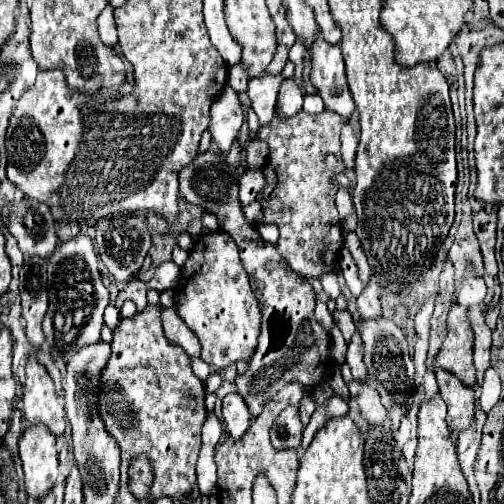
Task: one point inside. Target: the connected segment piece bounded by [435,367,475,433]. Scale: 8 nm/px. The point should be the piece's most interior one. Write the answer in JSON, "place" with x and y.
{"place":[460,402]}

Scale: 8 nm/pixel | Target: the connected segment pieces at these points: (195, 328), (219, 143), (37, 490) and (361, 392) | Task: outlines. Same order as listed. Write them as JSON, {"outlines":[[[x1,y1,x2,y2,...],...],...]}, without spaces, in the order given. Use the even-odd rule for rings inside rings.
{"outlines":[[[207,233,197,239,181,271,177,307,179,317,201,341,201,359,213,369,223,369,237,361,251,361,259,341,261,313,241,265,237,245,229,233]],[[225,85,225,89,211,105,211,119,209,119,209,133,211,133,213,145,223,155,229,155,229,149,243,125,243,117,245,115,239,105,237,93,229,85]],[[43,425,25,429,19,439,19,457,23,461,27,495,41,501,55,487,59,475,55,437]],[[351,381,349,393,351,393,351,401,355,401,359,405,359,411,369,427,377,427,387,421,387,411,381,405,379,393,377,393,377,389,373,389,371,383]]]}

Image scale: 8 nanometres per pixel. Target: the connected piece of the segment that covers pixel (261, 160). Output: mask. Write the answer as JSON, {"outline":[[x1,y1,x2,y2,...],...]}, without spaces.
{"outline":[[253,139,247,147,247,169,249,171,257,171,257,169,263,169,265,165,265,159,267,159,267,149,265,149,265,143]]}

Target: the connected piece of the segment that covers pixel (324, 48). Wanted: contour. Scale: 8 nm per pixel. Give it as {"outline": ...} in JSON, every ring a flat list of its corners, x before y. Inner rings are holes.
{"outline":[[317,35,311,61,311,81,323,97,325,109,339,113,343,119,351,119,355,103,345,79,345,65,339,45,331,45,321,35]]}

